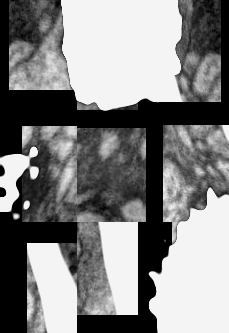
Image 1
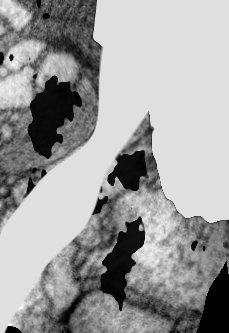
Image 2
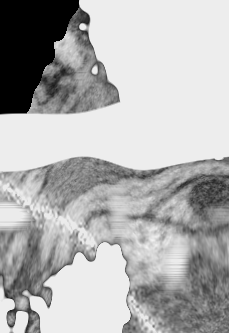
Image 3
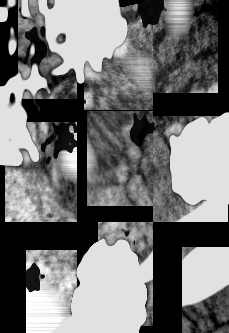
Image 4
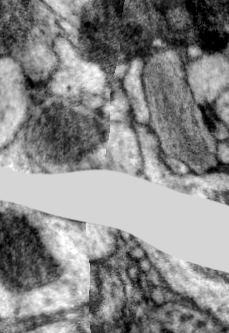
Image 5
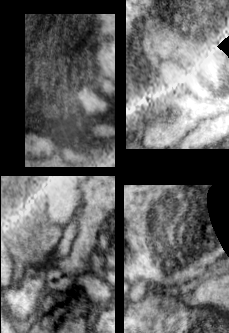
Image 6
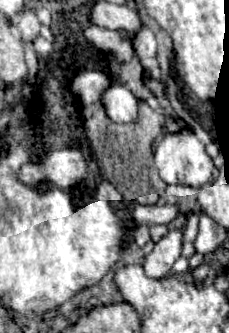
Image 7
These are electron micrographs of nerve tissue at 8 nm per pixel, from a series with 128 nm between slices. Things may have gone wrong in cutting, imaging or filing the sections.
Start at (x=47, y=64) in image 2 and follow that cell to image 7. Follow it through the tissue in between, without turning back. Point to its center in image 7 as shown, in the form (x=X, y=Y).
(x=118, y=104)

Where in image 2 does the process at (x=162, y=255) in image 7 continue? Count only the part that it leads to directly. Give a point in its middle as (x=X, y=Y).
(x=61, y=289)

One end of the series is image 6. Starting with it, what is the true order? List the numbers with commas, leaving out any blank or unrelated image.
6, 3, 5, 4, 2, 1, 7

